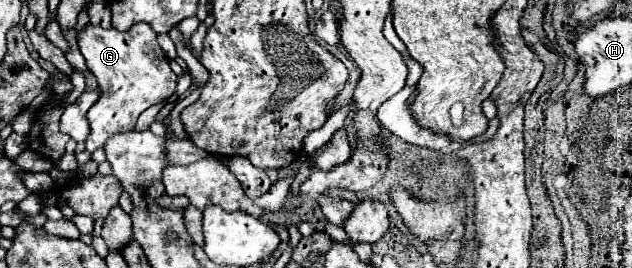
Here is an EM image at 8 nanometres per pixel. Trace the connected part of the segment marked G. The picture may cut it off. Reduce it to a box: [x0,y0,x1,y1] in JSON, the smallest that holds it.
[78,23,178,153]

